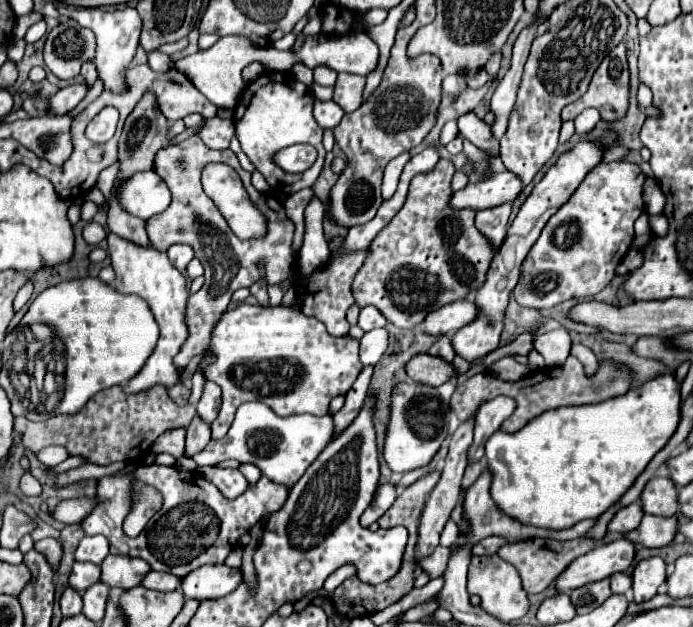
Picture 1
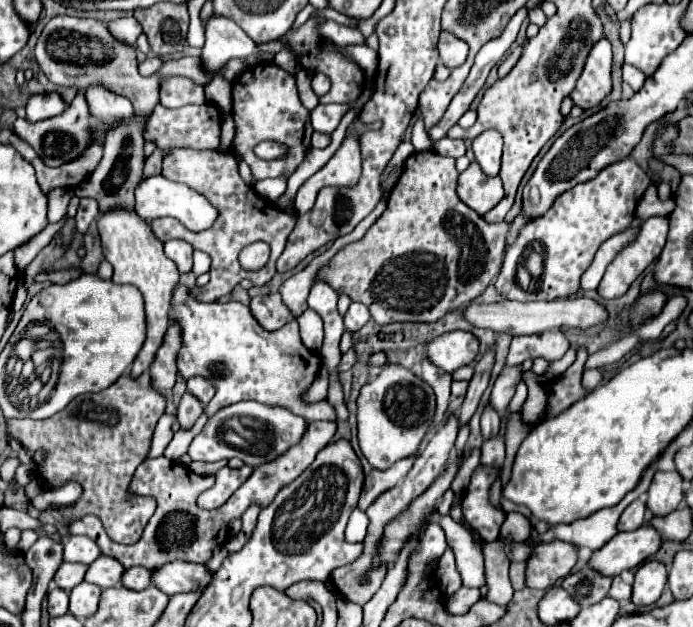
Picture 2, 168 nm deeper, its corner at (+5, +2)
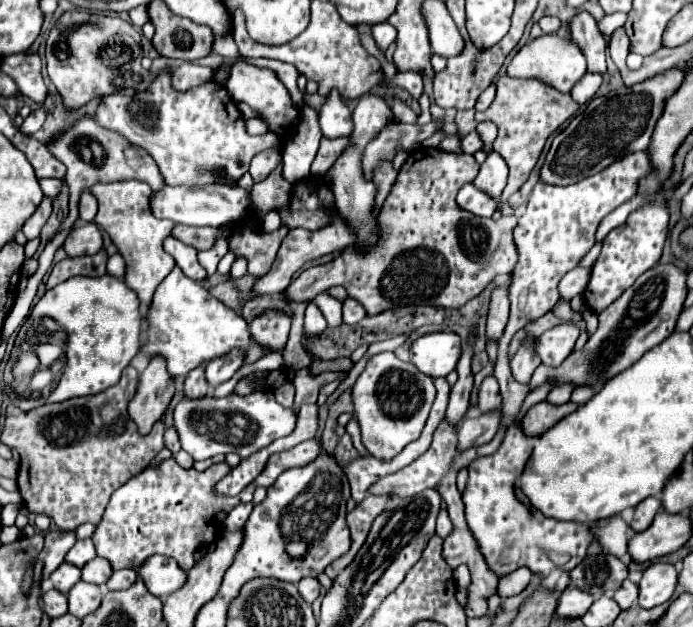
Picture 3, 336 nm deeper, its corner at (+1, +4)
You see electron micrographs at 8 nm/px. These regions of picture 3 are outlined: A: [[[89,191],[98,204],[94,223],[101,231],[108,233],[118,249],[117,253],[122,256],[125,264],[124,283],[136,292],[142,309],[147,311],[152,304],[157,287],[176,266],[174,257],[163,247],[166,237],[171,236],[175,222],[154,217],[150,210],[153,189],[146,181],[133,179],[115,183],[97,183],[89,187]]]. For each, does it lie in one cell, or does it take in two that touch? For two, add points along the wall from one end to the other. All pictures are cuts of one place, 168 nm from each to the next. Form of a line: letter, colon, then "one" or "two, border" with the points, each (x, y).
A: one

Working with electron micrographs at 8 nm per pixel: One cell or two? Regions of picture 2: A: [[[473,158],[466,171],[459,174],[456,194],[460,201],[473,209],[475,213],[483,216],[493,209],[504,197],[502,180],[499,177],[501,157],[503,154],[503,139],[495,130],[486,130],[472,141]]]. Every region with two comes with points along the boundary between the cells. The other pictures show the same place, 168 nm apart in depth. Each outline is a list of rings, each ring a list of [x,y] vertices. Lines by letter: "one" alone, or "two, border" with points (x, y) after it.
A: two, border (474, 159), (480, 169), (487, 175), (498, 176)

